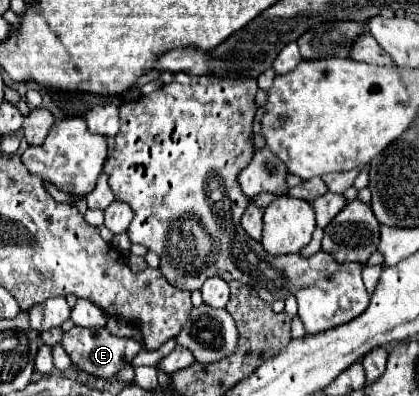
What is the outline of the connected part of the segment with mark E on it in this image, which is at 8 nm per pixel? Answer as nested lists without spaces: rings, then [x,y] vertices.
[[[73,327],[63,335],[61,347],[67,351],[71,357],[73,367],[99,377],[99,379],[111,379],[115,377],[123,367],[131,363],[131,359],[141,351],[141,343],[129,337],[117,337],[109,333],[105,327],[95,327],[95,329],[83,329],[83,327]]]

